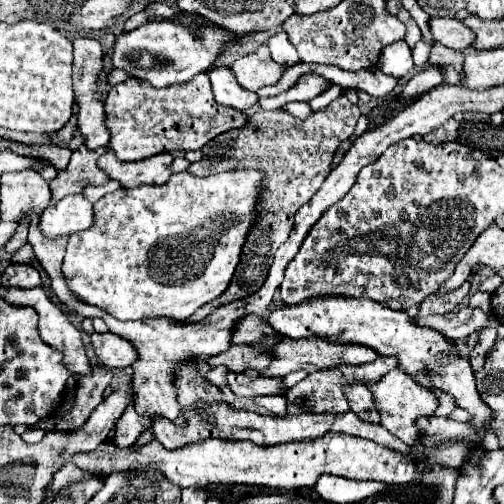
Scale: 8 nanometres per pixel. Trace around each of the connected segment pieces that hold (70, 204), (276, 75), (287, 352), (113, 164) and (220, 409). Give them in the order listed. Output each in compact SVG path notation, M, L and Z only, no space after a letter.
M65 196L49 206L41 216L41 232L47 238L69 236L73 232L87 230L93 224L93 204L81 196Z
M259 46L255 52L237 58L231 66L237 84L251 92L257 92L259 88L269 84L277 84L277 80L283 76L285 70L287 70L285 66L271 60L267 46Z
M301 338L301 340L279 340L273 346L277 358L271 362L271 366L265 370L263 376L287 376L293 370L305 370L305 372L315 372L315 370L325 370L325 368L337 368L341 364L369 364L377 358L377 352L373 348L361 348L361 344L333 344L331 340L313 340L313 338Z
M107 148L107 152L99 158L99 168L113 180L119 180L121 186L133 188L141 184L165 184L171 176L171 162L173 156L169 152L149 156L145 160L121 164L117 156L113 156L113 150Z
M183 364L177 376L177 392L179 392L179 402L183 408L183 416L187 426L175 426L173 422L165 418L155 418L153 420L153 432L155 438L169 450L183 448L185 444L197 444L207 438L219 438L219 440L249 440L257 446L273 446L273 444L283 444L283 442L299 442L299 440L315 440L317 436L325 436L325 432L343 432L349 436L359 436L365 440L373 440L377 444L385 444L385 448L393 448L395 452L409 452L409 446L391 432L387 432L381 424L369 424L359 420L357 414L345 412L345 414L287 414L287 416L261 416L255 412L243 412L243 410L231 410L223 400L221 400L221 390L209 382L195 370L195 364Z

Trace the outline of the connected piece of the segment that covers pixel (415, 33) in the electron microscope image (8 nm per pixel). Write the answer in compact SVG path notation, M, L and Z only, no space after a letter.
M399 10L399 14L397 14L397 18L405 24L405 28L407 28L407 36L405 36L405 42L409 44L409 48L413 48L419 40L421 40L421 30L417 28L417 24L415 24L415 20L409 16L409 12L405 12L405 10Z

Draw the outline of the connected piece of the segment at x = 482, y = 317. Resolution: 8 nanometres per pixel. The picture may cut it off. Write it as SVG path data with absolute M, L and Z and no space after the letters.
M463 308L457 312L449 312L445 316L427 316L427 318L415 318L419 324L427 324L431 328L439 328L447 338L459 342L473 333L474 330L485 325L488 315L482 310L473 310L473 308Z

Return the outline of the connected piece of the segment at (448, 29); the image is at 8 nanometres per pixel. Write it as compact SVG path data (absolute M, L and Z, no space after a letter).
M431 18L429 22L431 26L431 34L437 42L441 42L447 48L453 50L465 50L473 46L473 32L469 28L465 28L465 24L461 20L455 18Z

